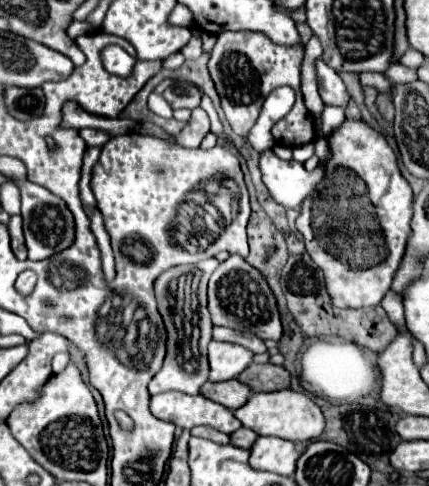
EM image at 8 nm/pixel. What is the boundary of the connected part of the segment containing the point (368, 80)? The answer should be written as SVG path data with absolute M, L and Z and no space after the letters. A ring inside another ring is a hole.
M363 72L363 74L359 74L359 80L361 80L363 86L365 86L365 84L375 86L379 92L387 92L387 90L391 88L389 80L387 80L383 74L377 74L377 72Z

